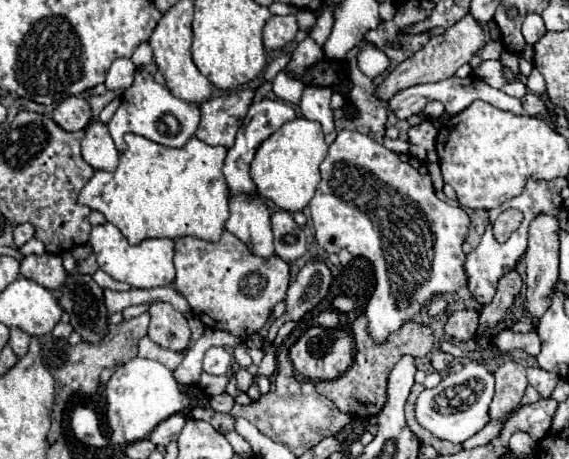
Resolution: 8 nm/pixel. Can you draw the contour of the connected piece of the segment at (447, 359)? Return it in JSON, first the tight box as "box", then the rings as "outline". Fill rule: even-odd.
{"box":[431,351,453,371],"outline":[[[433,351],[433,355],[431,355],[431,365],[437,371],[445,371],[451,361],[453,361],[453,355],[443,353],[443,351]]]}

